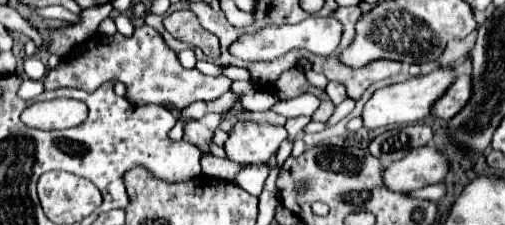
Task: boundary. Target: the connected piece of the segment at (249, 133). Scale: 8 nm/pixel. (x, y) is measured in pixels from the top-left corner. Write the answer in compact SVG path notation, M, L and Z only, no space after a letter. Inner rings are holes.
M236 121L224 143L224 151L228 159L238 163L266 163L284 139L286 129L282 125Z

